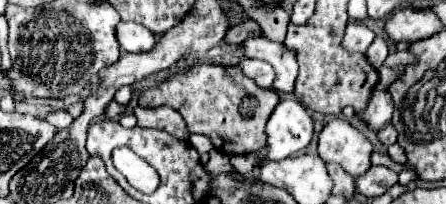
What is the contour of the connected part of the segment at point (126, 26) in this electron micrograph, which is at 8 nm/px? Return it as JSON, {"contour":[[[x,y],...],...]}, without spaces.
{"contour":[[[123,21],[117,23],[115,35],[121,51],[129,51],[129,53],[143,53],[155,45],[153,33],[137,23],[123,23]]]}

